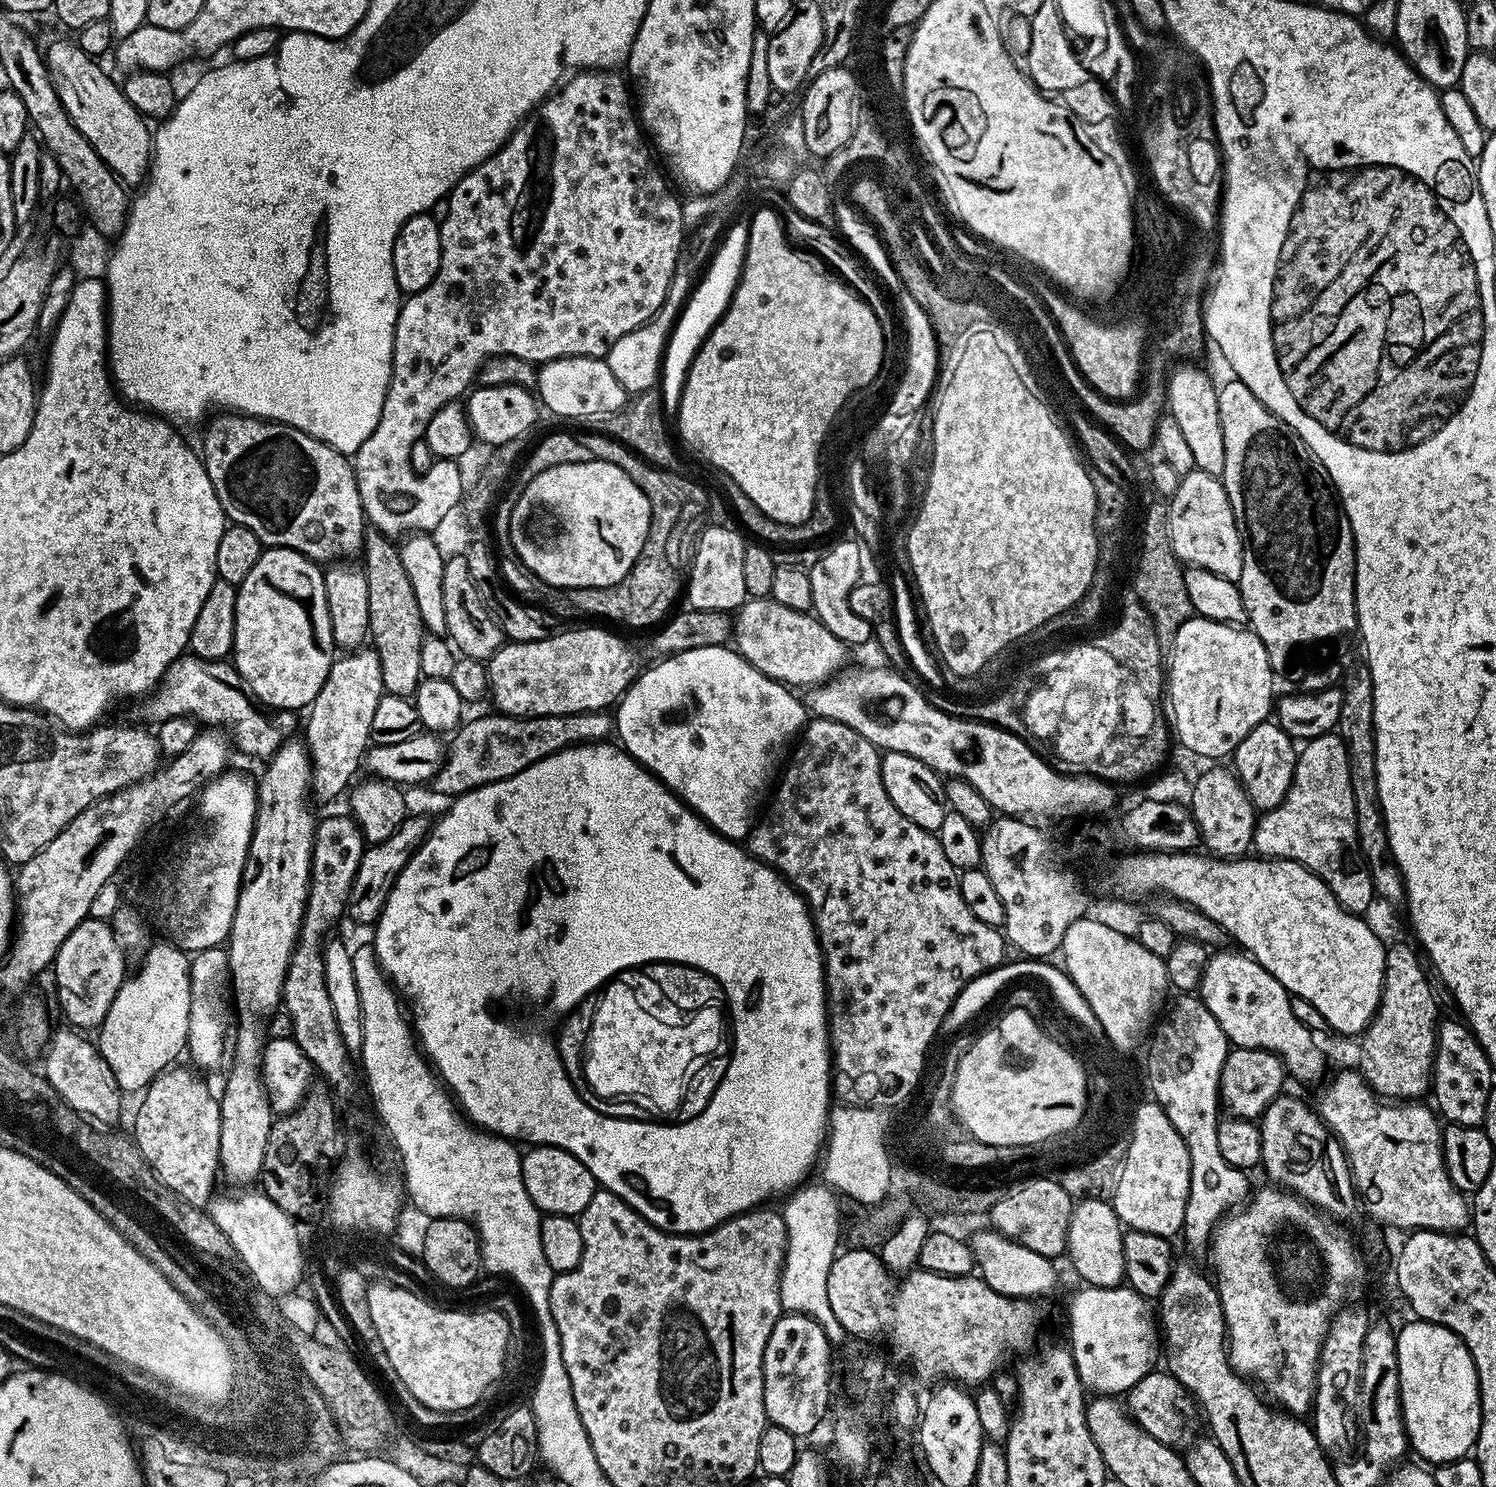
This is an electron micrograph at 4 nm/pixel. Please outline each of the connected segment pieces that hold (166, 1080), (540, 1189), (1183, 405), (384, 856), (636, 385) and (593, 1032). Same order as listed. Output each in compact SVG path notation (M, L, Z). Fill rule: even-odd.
M178 1067L161 1072L144 1089L130 1132L156 1177L175 1196L204 1208L207 1200L213 1199L212 1187L220 1167L220 1102L194 1073Z
M549 1144L532 1146L527 1151L520 1161L522 1182L526 1186L526 1194L530 1194L537 1208L544 1214L579 1217L580 1212L586 1210L586 1202L590 1202L598 1190L596 1179L590 1170L586 1170L586 1166L582 1166L574 1154Z
M1180 368L1172 377L1167 377L1166 383L1167 407L1190 446L1190 454L1194 454L1196 468L1211 476L1220 476L1224 471L1224 439L1218 414L1220 398L1217 385L1212 385L1211 378L1200 368Z
M409 814L402 822L402 826L398 826L398 830L394 830L394 834L390 834L390 838L386 838L386 842L378 842L365 847L348 895L347 919L352 919L356 924L375 925L376 921L380 919L380 912L384 909L384 903L398 874L406 866L406 862L410 862L412 855L424 844L429 831L430 820L424 816Z
M680 282L672 283L668 297L664 299L664 304L656 311L656 315L648 323L643 324L641 328L635 328L633 332L618 338L618 342L614 342L614 346L609 350L606 359L610 370L614 370L614 376L618 378L625 393L647 392L657 387L658 377L662 372L665 347L689 295L689 285L686 286Z
M652 968L648 972L632 972L629 976L620 976L620 980L616 980L616 984L608 988L608 996L599 996L595 1004L596 1013L592 1016L592 1025L589 1028L587 1025L586 1043L582 1048L582 1071L585 1082L598 1096L610 1100L623 1098L633 1102L643 1102L660 1114L673 1114L672 1112L678 1111L683 1106L684 1095L691 1090L696 1075L715 1066L715 1052L719 1050L720 1043L723 1040L725 1043L726 1040L726 1033L720 1024L720 991L717 990L716 984L712 984L712 980L700 976L700 972L692 972L692 968Z

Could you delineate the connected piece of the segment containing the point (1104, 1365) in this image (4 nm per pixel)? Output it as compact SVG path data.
M1127 1286L1081 1287L1068 1304L1069 1351L1083 1387L1095 1395L1126 1394L1160 1358L1160 1330L1147 1299Z

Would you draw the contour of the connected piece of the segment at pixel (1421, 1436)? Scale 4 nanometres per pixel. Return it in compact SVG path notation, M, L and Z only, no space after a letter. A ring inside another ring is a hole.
M1415 1318L1409 1321L1404 1329L1396 1332L1396 1353L1400 1405L1411 1451L1413 1453L1416 1451L1421 1456L1419 1457L1421 1461L1429 1460L1424 1462L1432 1466L1463 1460L1475 1449L1476 1439L1480 1433L1480 1383L1474 1358L1468 1347L1460 1340L1460 1336L1446 1326Z

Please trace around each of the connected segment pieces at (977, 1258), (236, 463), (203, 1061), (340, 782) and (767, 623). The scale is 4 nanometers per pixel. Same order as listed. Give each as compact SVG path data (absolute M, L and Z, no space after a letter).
M985 1228L973 1234L970 1239L973 1261L982 1280L990 1288L1012 1299L1031 1299L1044 1296L1055 1290L1058 1274L1049 1257L1038 1254L1015 1240L1006 1239L1000 1232Z
M216 414L208 424L208 429L204 432L204 452L202 448L202 459L206 474L210 474L210 482L214 486L214 494L218 494L218 502L222 506L225 517L233 524L241 524L259 538L261 545L268 548L289 548L295 552L300 552L313 562L320 560L332 560L335 556L352 556L361 551L364 546L364 534L366 531L366 517L362 498L358 494L356 485L356 470L350 463L349 457L345 453L339 452L337 448L332 448L329 444L323 444L320 440L315 440L310 434L306 434L300 428L295 428L289 424L281 424L272 420L266 420L259 416L246 416L243 414Z
M220 946L215 948L206 948L193 955L190 962L191 966L191 988L192 988L192 1000L191 1000L191 1018L190 1026L188 1027L188 1047L187 1051L193 1060L204 1068L214 1068L222 1060L222 1056L226 1054L226 1048L224 1052L224 1036L226 1034L226 1020L224 1018L226 1012L224 1006L218 996L223 986L227 985L230 973L228 971L228 953Z
M358 650L343 658L345 660L333 659L326 682L322 682L306 712L306 747L311 765L310 792L320 800L332 800L340 795L343 797L353 783L352 775L362 768L362 761L370 747L370 725L374 722L374 710L378 710L378 702L386 695L380 659L375 651Z
M749 598L744 601L734 616L734 640L735 636L735 647L740 655L762 674L785 686L823 684L845 667L846 646L836 632L826 630L815 615L790 610L790 606L782 606L771 598Z

